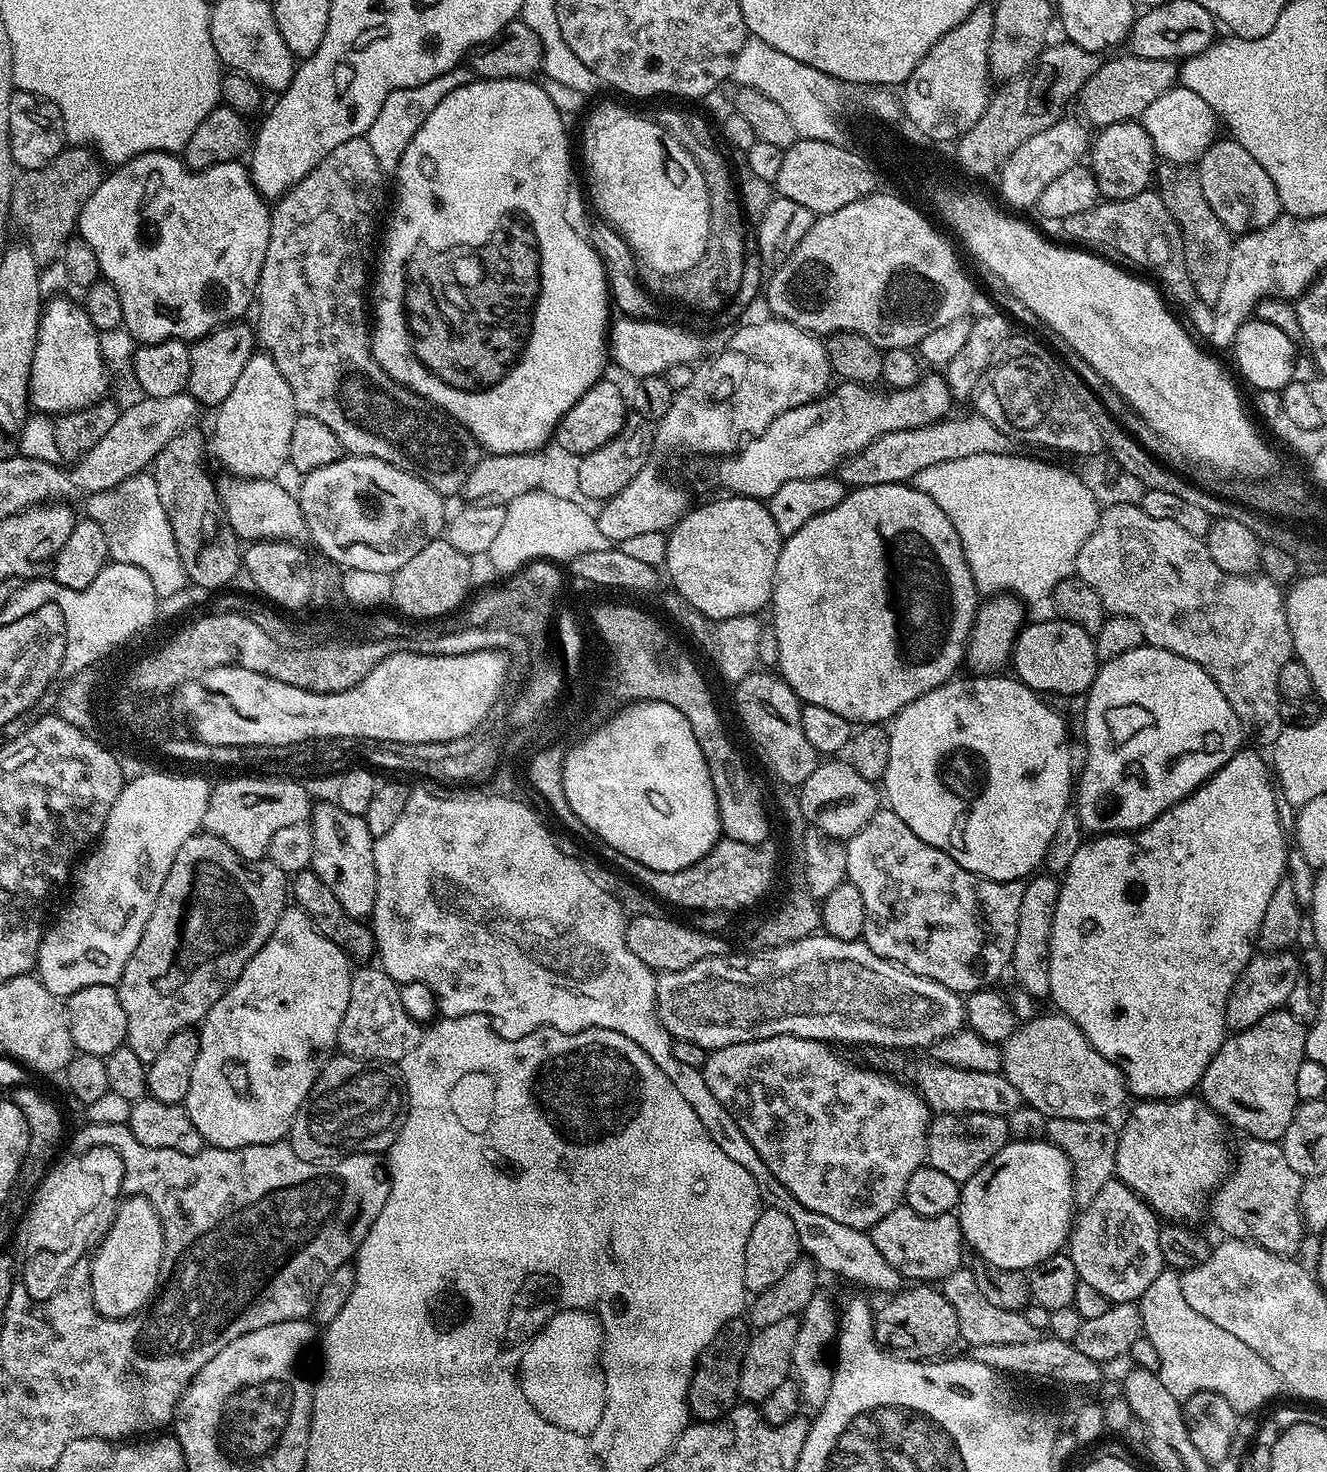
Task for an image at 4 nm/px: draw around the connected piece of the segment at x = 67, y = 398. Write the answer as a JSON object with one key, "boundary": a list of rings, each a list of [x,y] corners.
{"boundary":[[[60,294],[43,305],[40,314],[40,328],[36,332],[36,349],[32,355],[32,377],[28,380],[30,404],[40,414],[63,414],[77,412],[91,404],[101,403],[108,392],[110,368],[105,363],[100,349],[100,335],[90,322],[83,303],[67,300]]]}

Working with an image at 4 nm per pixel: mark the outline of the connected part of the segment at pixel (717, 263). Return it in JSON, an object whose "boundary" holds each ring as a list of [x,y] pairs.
{"boundary":[[[672,108],[658,109],[656,113],[651,113],[650,119],[659,128],[666,129],[694,158],[698,170],[702,170],[710,202],[710,230],[702,258],[679,276],[657,279],[657,284],[651,285],[650,291],[657,298],[679,302],[683,307],[691,308],[693,313],[715,314],[735,298],[742,282],[746,221],[744,210],[740,207],[740,193],[736,187],[734,172],[731,167],[728,169],[727,158],[716,149],[716,144],[702,121],[691,120],[686,113],[675,112]]]}

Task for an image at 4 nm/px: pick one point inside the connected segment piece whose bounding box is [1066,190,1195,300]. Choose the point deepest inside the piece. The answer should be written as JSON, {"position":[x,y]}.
{"position":[1142,229]}

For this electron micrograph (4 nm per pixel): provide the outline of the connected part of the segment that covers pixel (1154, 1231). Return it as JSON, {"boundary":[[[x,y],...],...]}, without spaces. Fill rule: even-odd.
{"boundary":[[[1115,1178],[1106,1182],[1094,1202],[1083,1208],[1074,1220],[1070,1255],[1080,1283],[1094,1286],[1112,1304],[1139,1301],[1150,1282],[1166,1268],[1159,1245],[1161,1229],[1156,1213],[1134,1190]]]}

